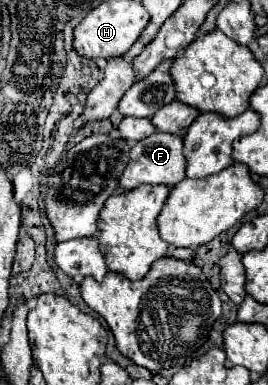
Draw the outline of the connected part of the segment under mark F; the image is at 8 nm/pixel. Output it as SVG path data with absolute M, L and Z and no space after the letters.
M155 132L145 140L133 144L127 166L123 174L119 174L119 188L121 192L129 192L141 184L163 184L175 186L185 178L185 156L183 156L183 140L173 134Z

